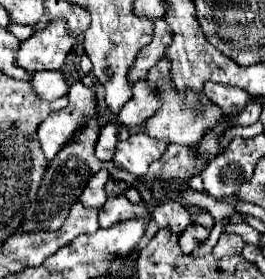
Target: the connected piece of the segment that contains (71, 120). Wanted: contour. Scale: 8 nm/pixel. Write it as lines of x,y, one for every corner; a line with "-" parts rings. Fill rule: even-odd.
74,82
68,90
68,98
70,104
62,110
52,112
36,130
42,152
48,160
52,160
60,146
64,146
64,142
68,142
68,138
72,138
74,130
96,112
94,108
94,90
82,86
80,82

